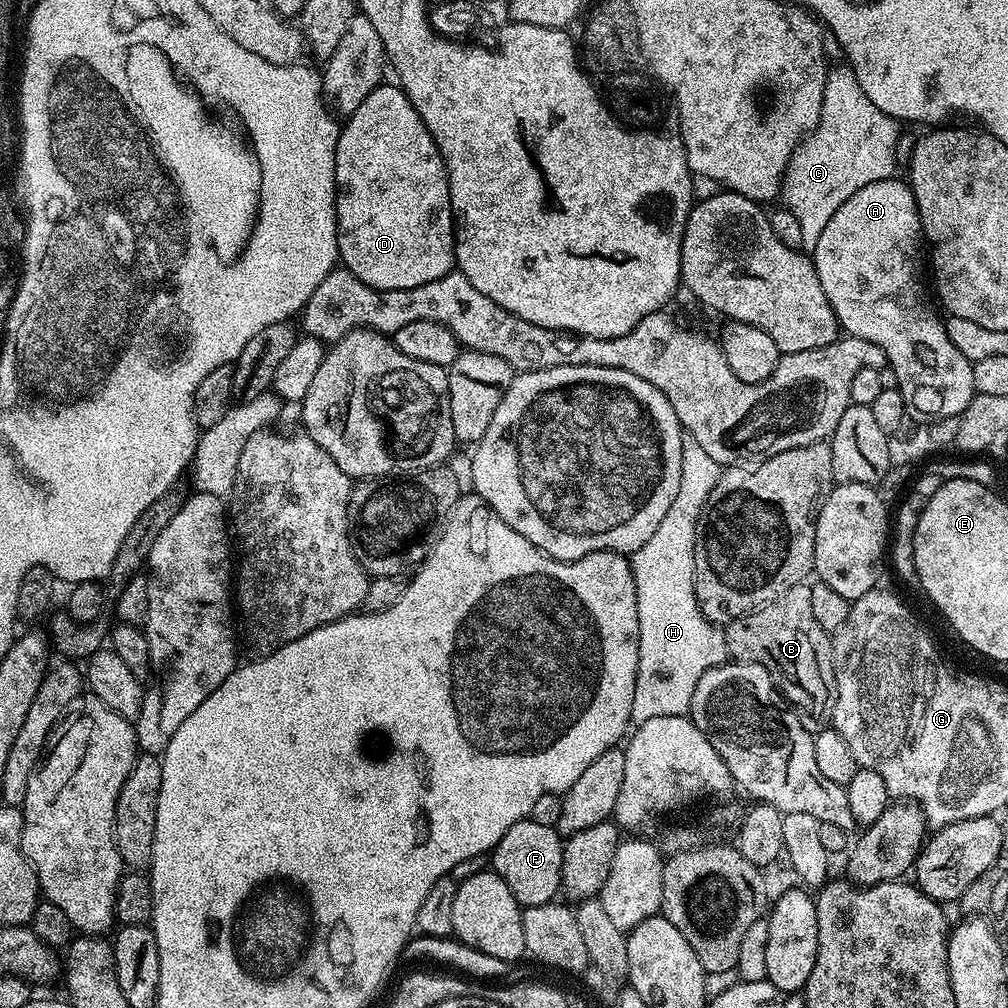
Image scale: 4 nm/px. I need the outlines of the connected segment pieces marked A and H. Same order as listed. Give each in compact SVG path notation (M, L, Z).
M889 178L878 182L870 182L870 186L864 186L862 190L858 190L858 194L852 194L850 198L846 198L846 202L842 202L842 206L838 206L834 218L830 218L830 222L826 222L826 230L822 230L822 235L818 237L818 246L811 249L812 264L818 270L818 282L822 282L822 290L826 293L826 302L830 302L841 329L849 336L866 338L870 342L874 342L874 346L882 346L885 361L897 375L897 388L899 388L904 401L908 403L909 409L913 413L921 412L924 416L932 416L930 418L933 421L950 418L951 416L959 417L966 410L966 406L970 404L972 397L977 393L974 386L974 374L972 373L973 361L968 360L966 354L962 354L954 346L954 342L950 342L948 331L944 329L944 320L941 313L934 307L930 296L930 301L928 301L928 296L924 293L924 284L920 281L920 264L916 261L916 255L920 252L920 244L922 248L922 229L918 206L914 202L911 184L903 179L900 179L901 181L896 179Z
M682 435L682 478L678 482L678 494L674 494L674 503L670 505L670 510L666 510L662 522L658 522L658 530L650 534L646 546L631 553L630 563L638 594L638 674L634 686L633 725L640 725L647 719L662 715L685 715L694 698L694 686L698 686L698 678L702 678L706 670L729 663L723 631L702 614L692 581L696 523L700 509L706 498L710 498L710 490L714 490L721 471L722 466L714 462L714 458L710 458L710 454L706 454L706 450L702 450L702 446L698 446L692 436Z

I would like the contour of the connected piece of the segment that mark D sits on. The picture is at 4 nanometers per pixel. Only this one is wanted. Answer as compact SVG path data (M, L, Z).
M381 83L362 101L362 106L354 110L343 121L340 136L336 139L336 250L338 260L349 272L354 273L366 286L386 290L406 290L414 286L426 286L426 282L434 282L447 272L453 271L456 263L456 233L452 214L452 199L448 189L448 171L444 169L444 159L430 134L426 130L426 122L414 110L410 98L395 83Z

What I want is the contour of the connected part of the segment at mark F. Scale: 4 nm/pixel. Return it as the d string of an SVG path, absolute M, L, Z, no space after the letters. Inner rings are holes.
M525 818L514 822L514 826L502 834L490 853L490 868L500 875L506 886L510 886L510 894L514 894L521 906L542 906L553 903L561 891L563 853L564 840L555 827L542 826L541 823Z

